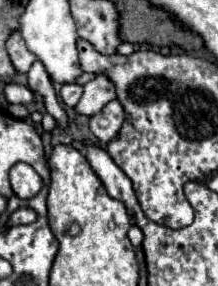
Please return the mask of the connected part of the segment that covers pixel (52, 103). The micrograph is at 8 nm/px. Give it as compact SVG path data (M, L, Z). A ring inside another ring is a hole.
M39 60L31 66L31 70L27 72L27 78L29 78L29 88L43 98L43 106L45 106L45 110L55 118L57 126L63 128L63 130L67 130L67 126L69 126L69 116L67 116L65 108L59 106L59 100L57 100L57 96L55 96L53 82L51 82L51 78L47 76L45 66L43 66Z

